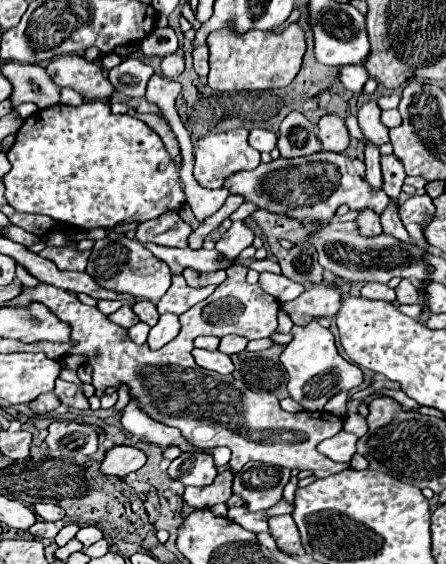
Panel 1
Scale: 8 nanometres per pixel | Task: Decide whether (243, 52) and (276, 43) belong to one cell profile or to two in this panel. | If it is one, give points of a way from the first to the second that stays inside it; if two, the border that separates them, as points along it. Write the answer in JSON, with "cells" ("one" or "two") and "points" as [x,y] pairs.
{"cells":"one","points":[[244,57]]}

